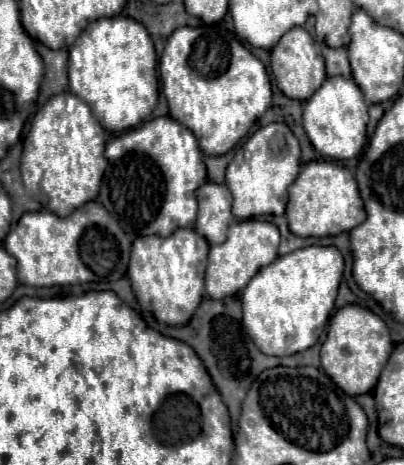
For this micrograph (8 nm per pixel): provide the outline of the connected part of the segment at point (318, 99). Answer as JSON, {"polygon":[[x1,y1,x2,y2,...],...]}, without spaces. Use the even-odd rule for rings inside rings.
{"polygon":[[326,77,322,87,318,87,318,91,314,91,314,95,304,101,302,125,310,143,320,155,332,159,358,157,366,145,366,123,368,123,366,101,352,79]]}

